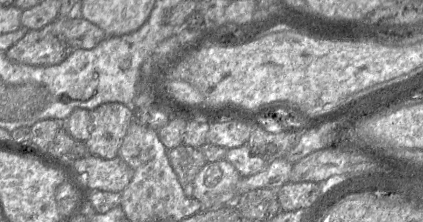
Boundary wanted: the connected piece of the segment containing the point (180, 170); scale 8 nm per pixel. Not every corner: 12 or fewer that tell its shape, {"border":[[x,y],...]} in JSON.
{"border":[[200,148],[167,149],[185,194],[193,197],[194,178],[207,163]]}

